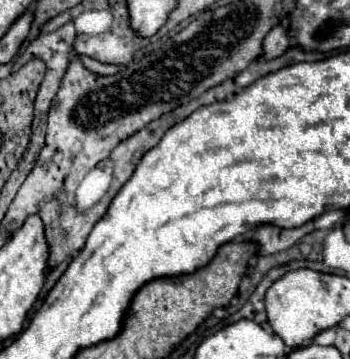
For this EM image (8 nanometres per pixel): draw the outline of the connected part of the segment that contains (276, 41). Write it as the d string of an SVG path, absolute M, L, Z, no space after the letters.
M279 23L271 29L271 33L267 33L267 37L263 41L263 57L265 59L275 59L275 57L283 55L285 49L289 49L289 45L291 45L289 25Z

